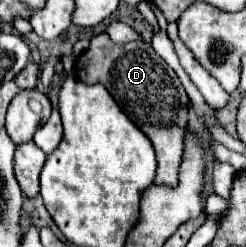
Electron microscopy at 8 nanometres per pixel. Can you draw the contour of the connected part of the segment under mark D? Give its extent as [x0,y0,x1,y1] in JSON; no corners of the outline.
[75,33,189,187]

